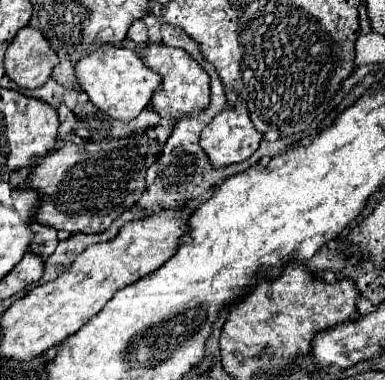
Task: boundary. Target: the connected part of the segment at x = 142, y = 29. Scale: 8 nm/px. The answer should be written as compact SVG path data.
M137 20L131 24L129 28L129 34L127 34L129 40L133 40L135 44L145 44L147 42L147 26L143 20Z

